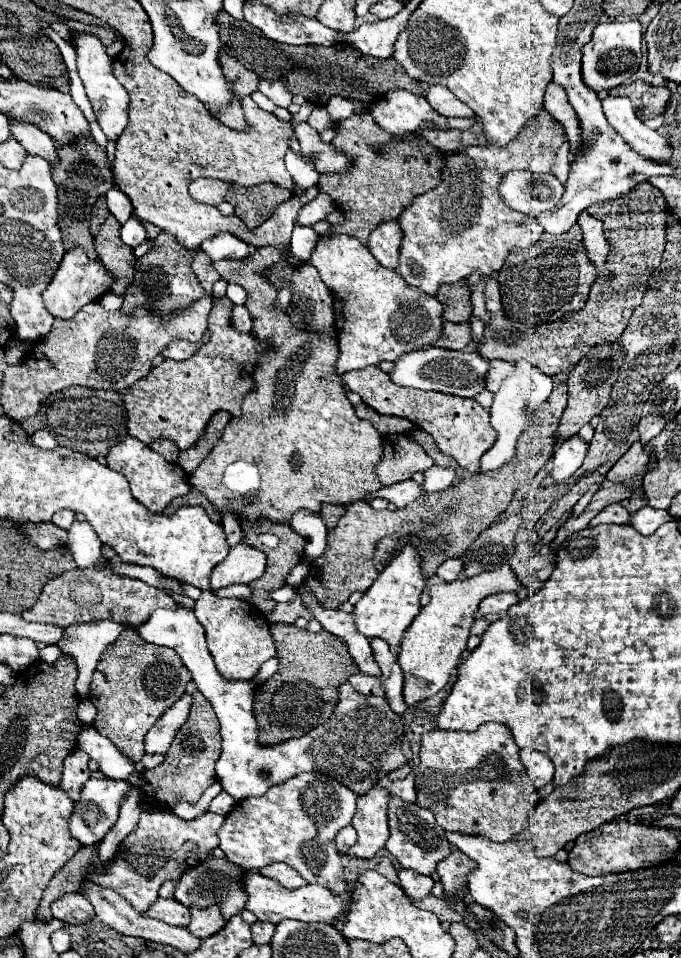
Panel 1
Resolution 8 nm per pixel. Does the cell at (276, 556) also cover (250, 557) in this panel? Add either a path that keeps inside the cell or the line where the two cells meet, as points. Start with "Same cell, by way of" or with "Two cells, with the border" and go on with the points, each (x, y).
Two cells, with the border (244, 541), (266, 554), (265, 573), (261, 578), (249, 585)

